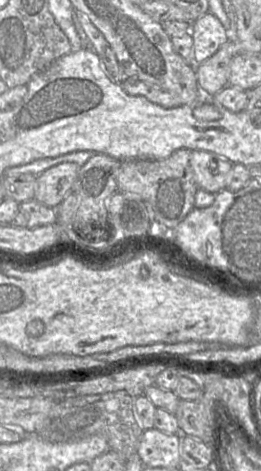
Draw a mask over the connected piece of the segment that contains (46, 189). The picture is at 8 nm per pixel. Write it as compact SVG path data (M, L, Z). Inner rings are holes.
M72 162L57 164L39 174L35 181L34 199L57 208L71 190L80 166Z

